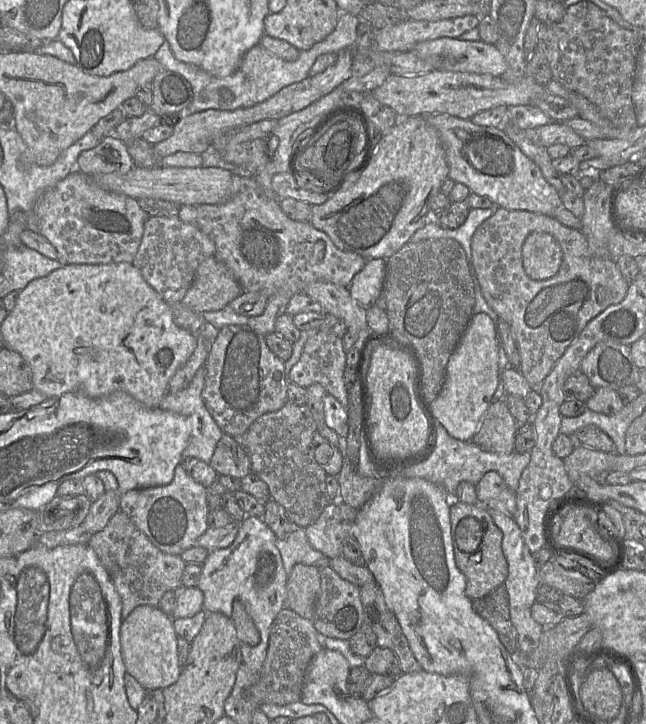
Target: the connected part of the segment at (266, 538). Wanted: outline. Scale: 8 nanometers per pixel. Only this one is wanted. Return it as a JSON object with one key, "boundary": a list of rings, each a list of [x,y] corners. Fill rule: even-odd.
{"boundary":[[[247,516],[239,523],[233,543],[223,549],[210,551],[202,564],[197,584],[204,596],[203,610],[207,613],[220,612],[232,615],[235,600],[243,603],[245,611],[253,620],[261,639],[256,646],[241,642],[242,665],[250,672],[259,674],[267,655],[271,625],[277,614],[286,606],[287,578],[281,554],[275,545],[277,537],[265,524],[262,517]]]}

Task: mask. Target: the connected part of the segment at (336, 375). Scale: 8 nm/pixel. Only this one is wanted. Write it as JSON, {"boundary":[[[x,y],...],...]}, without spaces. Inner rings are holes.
{"boundary":[[[318,330],[306,341],[300,359],[290,370],[289,382],[304,388],[319,383],[328,394],[334,396],[347,410],[348,391],[343,380],[345,368],[346,352],[343,348],[342,338],[331,332]]]}

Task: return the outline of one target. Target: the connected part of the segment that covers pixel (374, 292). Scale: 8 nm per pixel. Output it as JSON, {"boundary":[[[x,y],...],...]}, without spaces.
{"boundary":[[[386,259],[367,260],[364,267],[354,275],[348,291],[351,297],[363,307],[373,305],[383,290]]]}

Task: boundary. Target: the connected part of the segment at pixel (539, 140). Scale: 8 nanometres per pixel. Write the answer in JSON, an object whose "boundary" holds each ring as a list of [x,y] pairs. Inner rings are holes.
{"boundary":[[[551,121],[536,128],[524,129],[525,136],[534,144],[548,148],[553,144],[567,145],[571,150],[585,143],[571,127],[563,122]]]}

